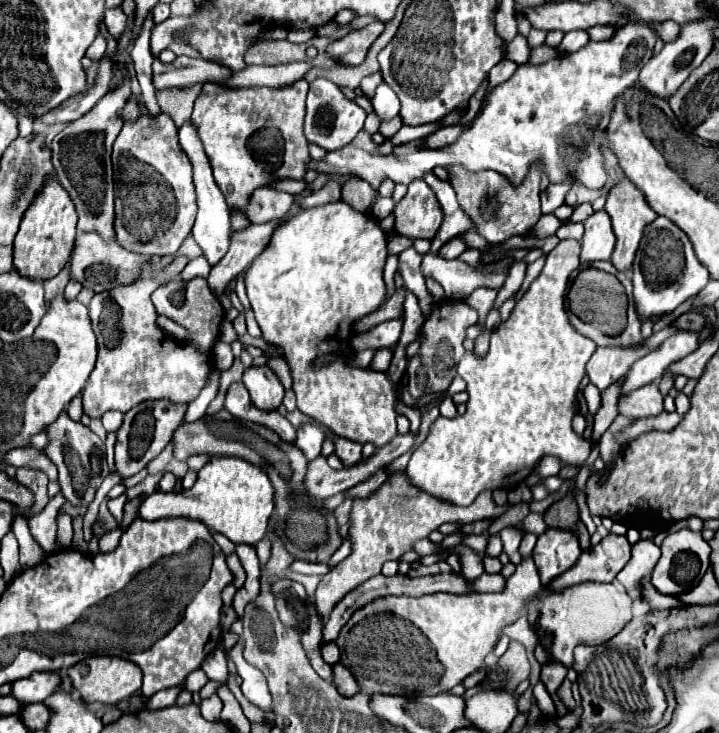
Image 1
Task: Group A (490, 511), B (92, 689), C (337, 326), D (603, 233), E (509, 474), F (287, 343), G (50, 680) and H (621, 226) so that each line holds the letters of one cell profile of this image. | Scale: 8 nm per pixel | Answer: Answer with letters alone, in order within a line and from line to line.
A
B
C F
D
E
G
H

